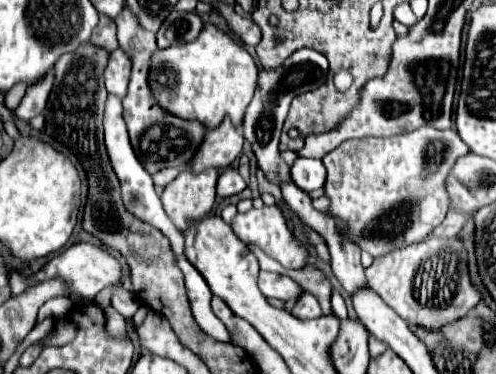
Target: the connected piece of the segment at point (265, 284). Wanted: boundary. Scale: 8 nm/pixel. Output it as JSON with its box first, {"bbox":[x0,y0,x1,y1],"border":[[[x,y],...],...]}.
{"bbox":[259,271,301,301],"border":[[[259,271],[259,289],[265,297],[277,297],[283,301],[299,297],[301,293],[299,283],[295,283],[291,277],[269,271]]]}

